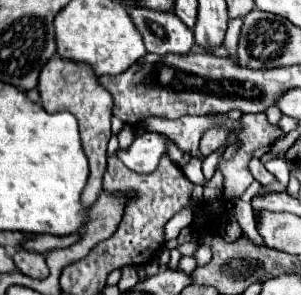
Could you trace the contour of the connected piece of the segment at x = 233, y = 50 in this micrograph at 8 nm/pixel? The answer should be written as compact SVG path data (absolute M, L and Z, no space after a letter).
M238 18L238 20L229 20L228 30L226 30L226 36L224 36L224 42L222 42L222 46L228 50L228 54L230 54L230 60L232 60L234 64L238 64L237 45L242 24L242 18Z

